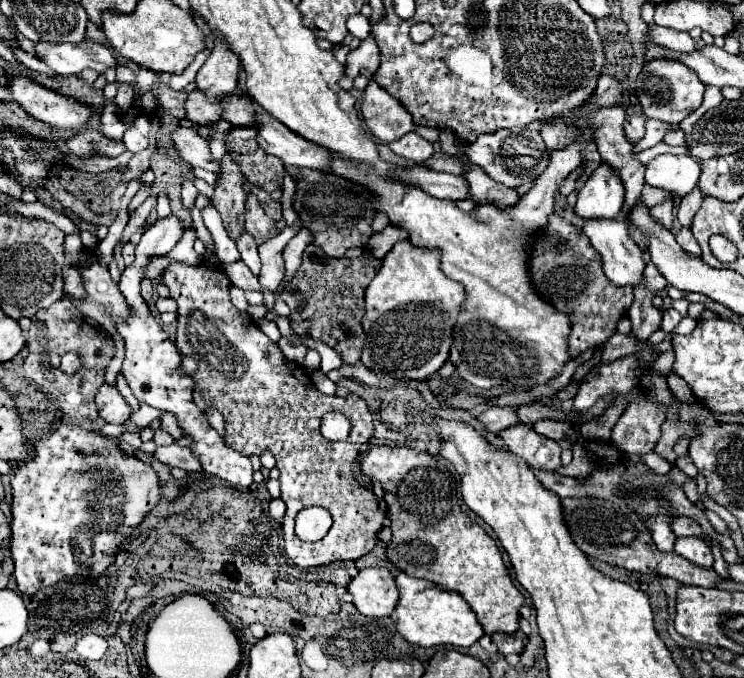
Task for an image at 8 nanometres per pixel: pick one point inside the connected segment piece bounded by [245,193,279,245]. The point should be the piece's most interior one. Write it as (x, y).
(257, 222)

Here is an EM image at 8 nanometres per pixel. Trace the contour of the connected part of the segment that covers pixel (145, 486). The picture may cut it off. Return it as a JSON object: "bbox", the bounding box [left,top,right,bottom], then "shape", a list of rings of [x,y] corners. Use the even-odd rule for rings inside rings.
{"bbox":[11,423,159,595],"shape":[[[65,423],[59,425],[59,429],[53,435],[47,435],[39,441],[35,441],[35,457],[19,463],[13,477],[11,477],[11,487],[13,487],[13,501],[11,501],[11,513],[13,513],[13,521],[11,521],[11,555],[15,561],[15,581],[21,593],[33,595],[43,587],[55,585],[59,579],[63,577],[73,577],[73,575],[83,575],[83,577],[99,577],[115,559],[117,549],[123,545],[125,537],[131,535],[131,531],[143,521],[143,517],[155,507],[155,503],[159,501],[159,479],[157,473],[151,469],[151,465],[147,465],[145,461],[133,457],[133,455],[125,455],[121,451],[121,447],[117,445],[117,441],[113,437],[105,437],[101,433],[95,431],[87,431],[87,429],[79,429],[77,425]]]}

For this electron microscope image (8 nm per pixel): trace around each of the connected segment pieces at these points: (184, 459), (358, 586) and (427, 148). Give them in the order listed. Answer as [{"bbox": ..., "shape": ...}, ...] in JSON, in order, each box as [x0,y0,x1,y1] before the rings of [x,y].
[{"bbox":[153,443,201,473],"shape":[[[171,443],[167,447],[157,447],[157,451],[153,453],[161,463],[169,465],[169,467],[181,467],[189,473],[201,471],[201,463],[197,461],[197,457],[193,457],[189,447],[181,447],[177,443]]]},{"bbox":[347,567,399,617],"shape":[[[367,567],[347,585],[355,607],[367,617],[389,617],[397,607],[399,591],[395,577],[385,567]]]},{"bbox":[389,133,433,163],"shape":[[[407,133],[403,135],[401,139],[397,141],[391,141],[389,143],[389,149],[409,161],[415,161],[415,163],[423,163],[427,161],[431,155],[433,155],[433,143],[419,137],[417,133]]]}]

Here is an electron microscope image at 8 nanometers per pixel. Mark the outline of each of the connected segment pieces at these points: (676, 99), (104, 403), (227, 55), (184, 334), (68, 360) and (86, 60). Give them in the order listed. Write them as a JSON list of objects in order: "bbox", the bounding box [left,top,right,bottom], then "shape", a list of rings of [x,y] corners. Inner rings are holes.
[{"bbox":[637,59,705,123],"shape":[[[655,59],[645,63],[637,79],[637,97],[643,113],[647,117],[653,117],[665,123],[681,123],[703,103],[703,93],[705,93],[705,85],[693,73],[693,69],[673,59]]]},{"bbox":[95,383,131,423],"shape":[[[103,383],[95,395],[95,401],[99,407],[99,415],[107,423],[123,423],[131,415],[131,405],[119,393],[115,383]]]},{"bbox":[197,37,239,97],"shape":[[[217,37],[211,55],[197,73],[197,89],[207,97],[231,95],[239,79],[239,57],[227,47],[223,37]]]},{"bbox":[161,263,387,567],"shape":[[[169,263],[169,267],[161,275],[163,283],[169,289],[171,299],[179,307],[179,327],[175,345],[179,353],[189,355],[197,361],[197,371],[191,375],[195,381],[193,401],[199,409],[213,405],[223,413],[225,419],[225,443],[243,455],[261,455],[265,449],[273,453],[277,459],[277,469],[281,471],[281,499],[287,505],[283,517],[283,539],[287,557],[299,567],[319,567],[333,561],[359,559],[369,553],[377,545],[377,533],[387,525],[387,511],[381,511],[381,501],[373,493],[371,485],[361,485],[355,479],[355,461],[359,455],[359,447],[363,447],[373,437],[373,419],[361,397],[351,393],[349,397],[329,397],[315,389],[315,385],[305,375],[303,367],[289,361],[279,345],[271,341],[247,313],[241,313],[229,299],[231,279],[225,269],[209,267],[205,263],[187,265],[187,263]],[[325,413],[341,413],[347,415],[353,423],[353,429],[345,441],[329,441],[321,435],[321,419]],[[309,505],[321,505],[333,517],[333,525],[325,539],[307,543],[295,535],[295,517],[301,509]]]},{"bbox":[61,353,81,373],"shape":[[[65,353],[63,359],[61,359],[61,369],[63,369],[65,373],[73,373],[73,371],[77,371],[79,365],[81,365],[81,361],[79,361],[79,357],[77,357],[75,353]]]},{"bbox":[35,41,117,77],"shape":[[[81,41],[81,43],[65,43],[65,45],[49,45],[49,43],[35,43],[35,55],[55,73],[67,77],[81,73],[83,69],[91,67],[97,73],[103,73],[105,67],[117,65],[113,53],[95,41]]]}]

